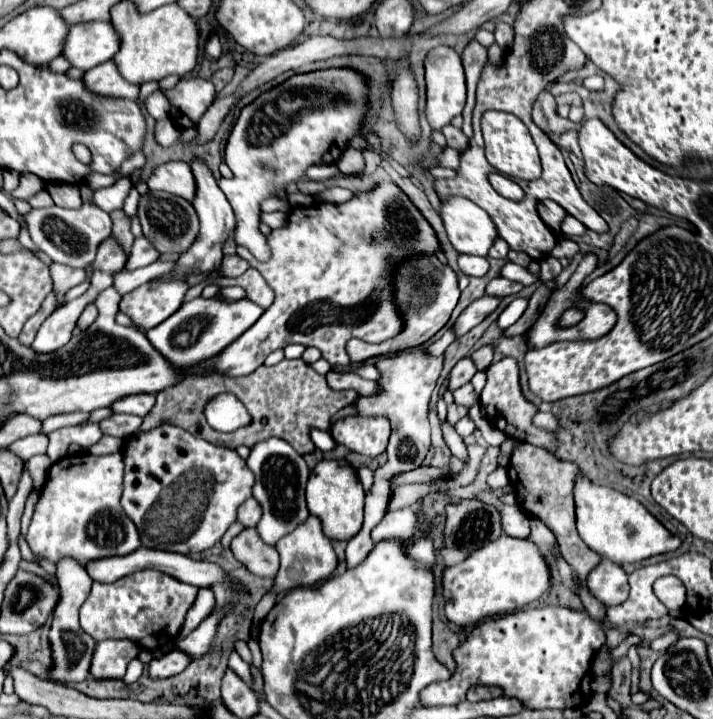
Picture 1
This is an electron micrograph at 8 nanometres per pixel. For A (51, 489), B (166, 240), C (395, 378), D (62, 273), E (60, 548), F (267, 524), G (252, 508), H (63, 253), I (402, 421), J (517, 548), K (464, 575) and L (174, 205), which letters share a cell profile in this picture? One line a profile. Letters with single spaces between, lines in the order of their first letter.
A E
B L
C I
D
F
G
H
J K

